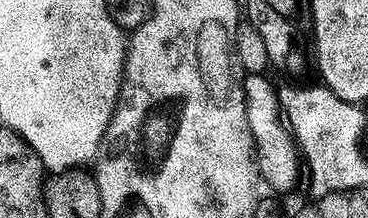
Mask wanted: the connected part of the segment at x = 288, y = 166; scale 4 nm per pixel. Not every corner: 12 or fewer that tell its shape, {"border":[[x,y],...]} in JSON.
{"border":[[262,74],[245,77],[256,171],[271,193],[298,184],[300,149]]}

